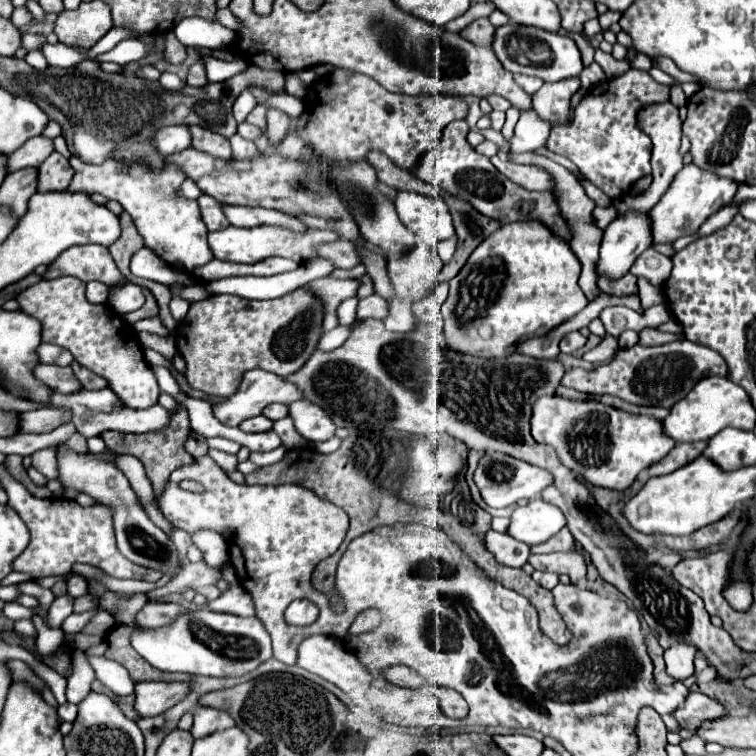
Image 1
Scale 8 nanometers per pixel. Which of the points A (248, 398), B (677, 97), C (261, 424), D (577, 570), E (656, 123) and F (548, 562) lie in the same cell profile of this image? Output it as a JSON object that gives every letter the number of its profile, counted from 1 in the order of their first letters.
{"A":1,"B":2,"C":3,"D":4,"E":5,"F":4}

